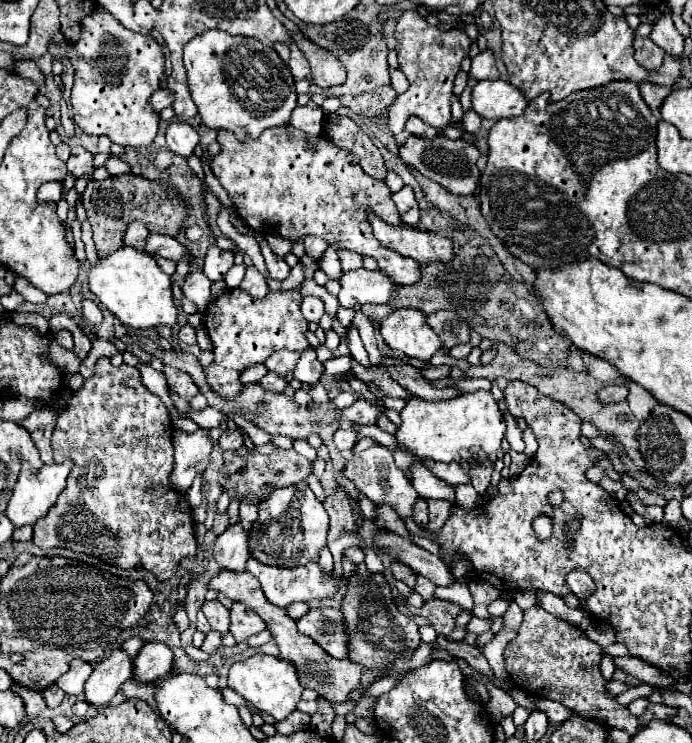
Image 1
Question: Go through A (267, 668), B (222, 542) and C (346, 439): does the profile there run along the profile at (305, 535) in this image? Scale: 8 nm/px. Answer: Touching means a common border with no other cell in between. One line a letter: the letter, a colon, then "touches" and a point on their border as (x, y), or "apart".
A: apart
B: touches (248, 543)
C: apart

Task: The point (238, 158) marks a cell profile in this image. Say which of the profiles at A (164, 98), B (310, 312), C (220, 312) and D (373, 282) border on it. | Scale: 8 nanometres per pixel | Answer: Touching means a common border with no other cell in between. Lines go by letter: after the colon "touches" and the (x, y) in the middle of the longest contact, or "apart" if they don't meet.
A: apart
B: apart
C: apart
D: touches (390, 276)

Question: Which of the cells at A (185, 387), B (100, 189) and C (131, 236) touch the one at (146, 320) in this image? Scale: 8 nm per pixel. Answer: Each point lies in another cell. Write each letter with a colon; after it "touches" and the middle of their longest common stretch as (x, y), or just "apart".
A: apart
B: touches (111, 252)
C: touches (133, 246)

